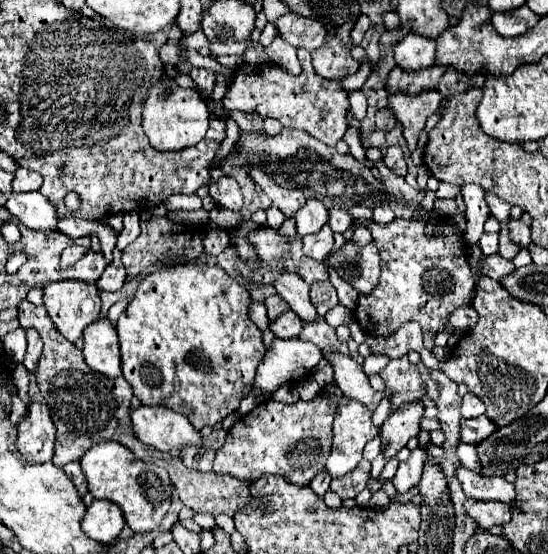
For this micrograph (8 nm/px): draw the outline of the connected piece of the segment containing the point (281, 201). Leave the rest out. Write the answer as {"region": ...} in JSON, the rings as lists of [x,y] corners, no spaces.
{"region":[[[251,169],[249,175],[261,185],[261,189],[269,195],[269,199],[273,201],[275,207],[279,207],[285,217],[291,217],[297,209],[301,209],[301,205],[305,205],[305,195],[301,195],[301,191],[293,191],[293,189],[285,189],[277,183],[273,183],[273,179],[269,179],[263,171],[259,169]]]}

